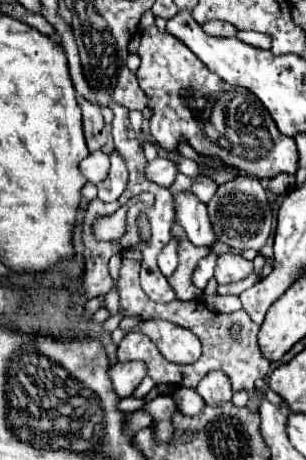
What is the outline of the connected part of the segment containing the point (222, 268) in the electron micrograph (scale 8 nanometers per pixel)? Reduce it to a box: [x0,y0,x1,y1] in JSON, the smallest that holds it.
[214,254,252,284]

